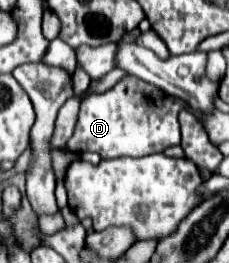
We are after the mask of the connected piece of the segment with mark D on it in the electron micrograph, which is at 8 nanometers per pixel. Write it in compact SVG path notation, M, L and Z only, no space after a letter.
M124 76L104 94L92 94L82 100L74 134L66 146L76 154L86 150L98 152L102 158L142 158L164 152L178 144L178 112L188 108L188 102L180 98L172 98L170 94L166 96L156 86L136 76Z

